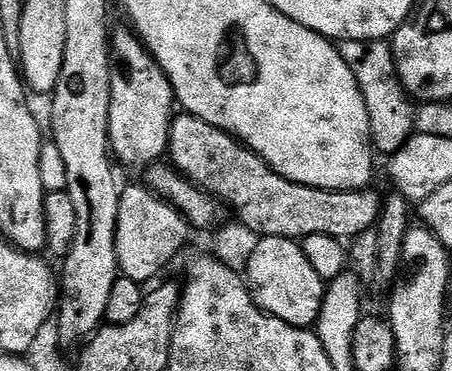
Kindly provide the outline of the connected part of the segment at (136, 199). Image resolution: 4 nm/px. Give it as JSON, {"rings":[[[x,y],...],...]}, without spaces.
{"rings":[[[139,184],[122,188],[120,210],[116,218],[116,258],[121,275],[146,286],[149,280],[157,281],[157,276],[177,258],[178,251],[192,235],[192,229],[182,213],[154,195],[149,187]]]}

